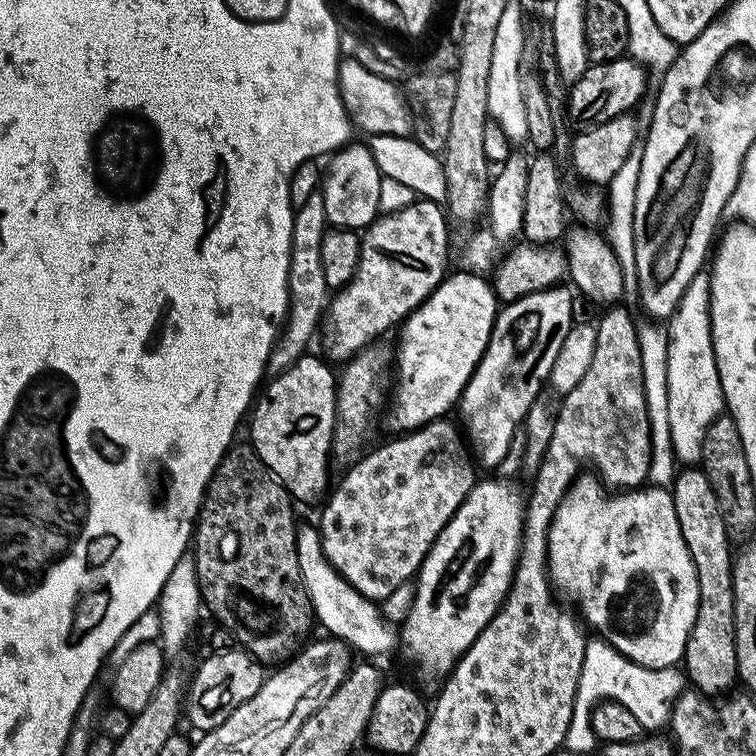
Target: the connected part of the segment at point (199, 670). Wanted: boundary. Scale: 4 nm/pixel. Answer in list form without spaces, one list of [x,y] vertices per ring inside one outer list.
[[[239,647],[206,656],[197,666],[193,678],[191,676],[186,690],[186,720],[189,720],[200,734],[222,726],[222,722],[226,722],[226,718],[230,718],[230,714],[234,714],[234,710],[242,706],[242,702],[250,702],[250,698],[258,694],[266,679],[265,665],[251,652],[245,652]]]

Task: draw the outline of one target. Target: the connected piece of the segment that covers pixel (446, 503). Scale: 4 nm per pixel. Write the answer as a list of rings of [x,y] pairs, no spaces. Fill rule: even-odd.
[[[448,418],[431,420],[407,434],[397,435],[392,438],[396,440],[373,452],[365,451],[341,478],[340,485],[337,488],[335,485],[323,501],[324,513],[318,521],[322,550],[339,576],[367,600],[382,602],[394,594],[398,586],[409,583],[415,577],[434,542],[477,484],[478,475],[472,469],[474,460],[469,445],[461,429],[457,425],[456,429],[450,421]]]

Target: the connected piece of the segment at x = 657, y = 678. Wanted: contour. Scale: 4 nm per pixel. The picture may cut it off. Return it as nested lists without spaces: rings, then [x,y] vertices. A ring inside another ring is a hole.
[[[592,638],[584,645],[584,657],[582,658],[582,674],[580,675],[580,685],[576,691],[576,705],[572,711],[570,718],[570,726],[568,733],[564,739],[563,747],[569,748],[572,752],[588,752],[594,745],[594,737],[592,734],[592,710],[597,704],[605,700],[613,700],[622,706],[626,706],[626,710],[630,710],[630,714],[634,714],[634,718],[638,718],[641,729],[644,730],[660,730],[660,728],[669,723],[672,714],[672,703],[679,698],[681,692],[686,688],[686,676],[679,667],[670,668],[647,668],[641,664],[636,664],[632,660],[627,660],[617,648],[613,648],[606,640]]]

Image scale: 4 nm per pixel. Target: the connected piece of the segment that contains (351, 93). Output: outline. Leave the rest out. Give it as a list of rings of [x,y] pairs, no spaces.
[[[344,58],[340,61],[340,69],[338,70],[338,78],[336,84],[340,88],[340,97],[344,103],[344,108],[348,112],[348,119],[357,129],[360,128],[364,132],[369,132],[372,138],[377,136],[403,136],[407,137],[413,131],[414,121],[412,113],[408,107],[405,95],[400,92],[393,81],[388,80],[386,77],[379,76],[366,70],[365,66],[360,65],[357,60],[353,58]]]

